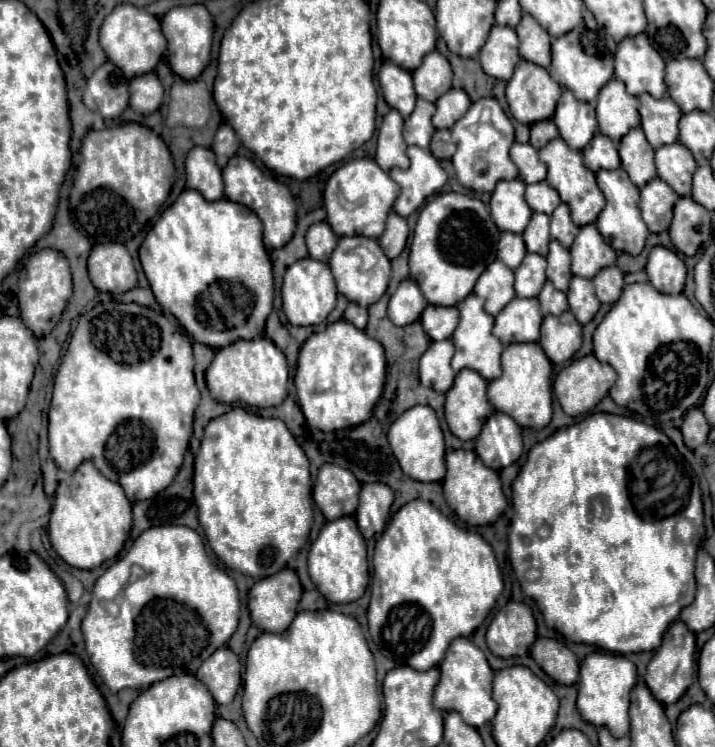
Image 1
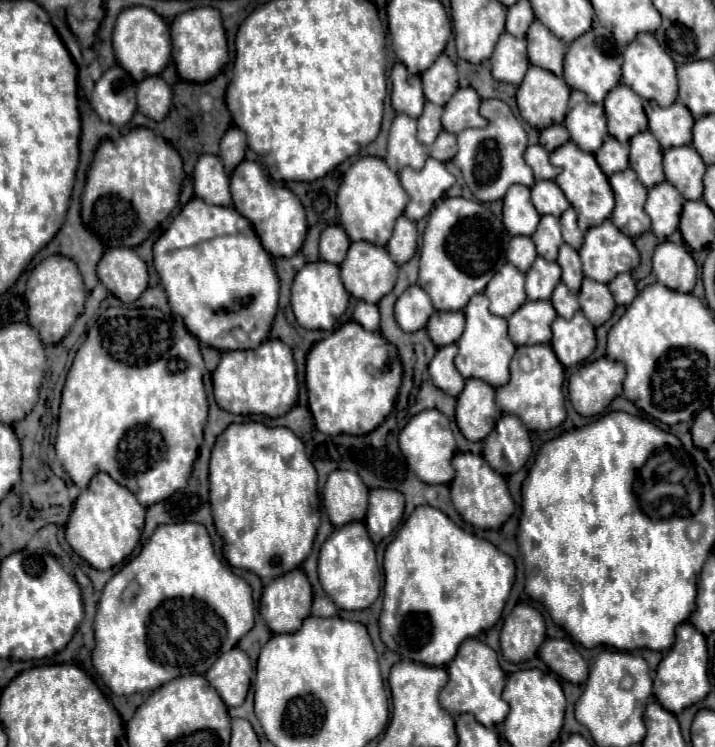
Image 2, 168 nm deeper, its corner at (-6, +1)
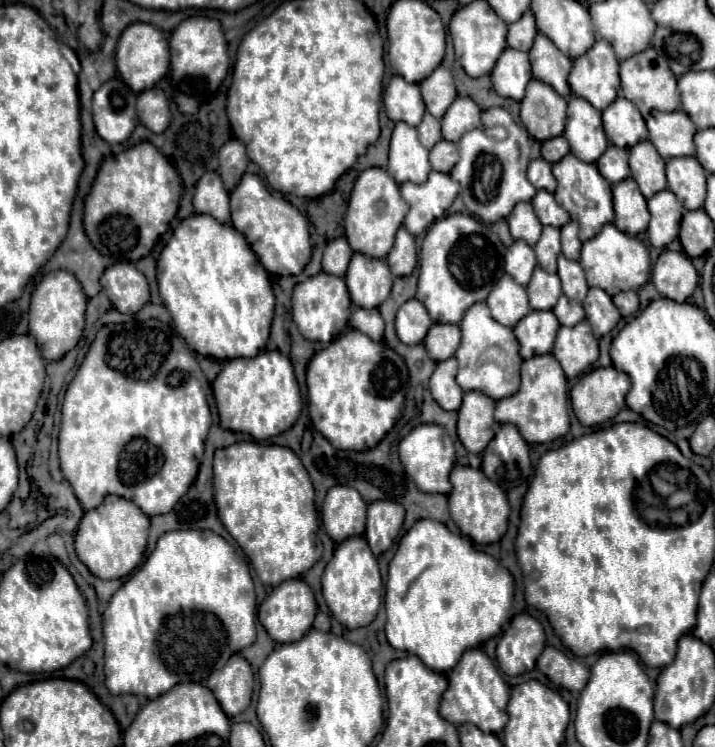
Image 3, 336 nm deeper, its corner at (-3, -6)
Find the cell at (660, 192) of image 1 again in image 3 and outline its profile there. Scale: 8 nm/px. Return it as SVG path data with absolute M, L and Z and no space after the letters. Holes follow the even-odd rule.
M663 190L661 194L655 194L649 200L651 222L649 222L647 234L649 234L649 242L655 248L665 248L669 242L677 238L683 210L685 208L681 206L681 202L677 202L671 190Z

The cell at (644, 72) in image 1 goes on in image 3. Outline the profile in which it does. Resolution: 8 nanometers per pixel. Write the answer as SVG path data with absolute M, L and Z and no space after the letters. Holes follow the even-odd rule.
M647 48L641 54L635 54L627 60L621 62L621 90L623 96L629 98L643 114L651 112L651 110L677 110L681 100L679 100L679 92L677 92L677 78L673 74L673 70L669 68L669 62L665 56L657 54L655 60L655 50Z

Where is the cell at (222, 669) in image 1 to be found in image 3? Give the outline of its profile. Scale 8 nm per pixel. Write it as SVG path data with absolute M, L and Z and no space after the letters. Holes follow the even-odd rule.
M233 654L233 658L229 658L229 662L221 670L215 670L209 676L207 686L221 702L225 714L237 716L239 712L247 710L251 702L251 694L255 686L253 670L241 654Z

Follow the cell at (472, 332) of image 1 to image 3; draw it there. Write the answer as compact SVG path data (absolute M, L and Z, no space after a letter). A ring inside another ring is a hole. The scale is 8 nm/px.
M477 302L465 312L465 318L461 320L461 344L455 352L455 358L459 362L457 384L465 392L477 390L493 400L501 400L509 394L515 394L521 386L523 358L519 356L519 342L509 326L501 326L491 316L485 302Z

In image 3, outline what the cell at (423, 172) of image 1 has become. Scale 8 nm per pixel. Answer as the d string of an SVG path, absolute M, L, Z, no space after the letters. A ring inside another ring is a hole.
M431 172L429 182L417 186L413 182L401 184L401 196L409 204L405 216L405 228L411 234L421 234L433 222L441 220L455 196L459 194L459 184L453 182L449 174Z

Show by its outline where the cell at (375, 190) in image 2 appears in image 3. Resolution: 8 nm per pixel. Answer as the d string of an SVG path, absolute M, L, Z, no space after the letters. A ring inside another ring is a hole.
M367 168L359 174L349 198L345 216L345 236L355 252L361 252L369 258L385 258L393 248L395 234L403 224L405 214L407 204L399 194L397 182L393 182L393 178L389 178L387 170L383 168Z

